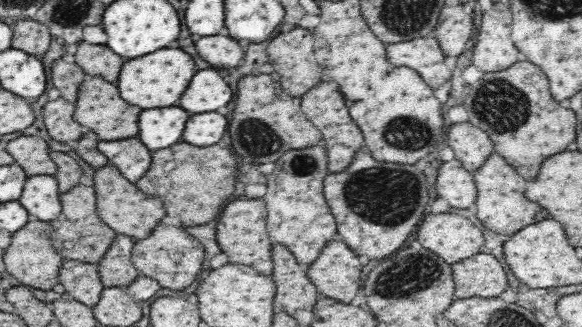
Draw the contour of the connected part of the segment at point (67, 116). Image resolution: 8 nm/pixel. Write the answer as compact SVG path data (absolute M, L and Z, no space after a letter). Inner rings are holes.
M55 99L47 101L42 107L43 121L52 139L66 143L82 137L82 127L72 119L74 103Z

